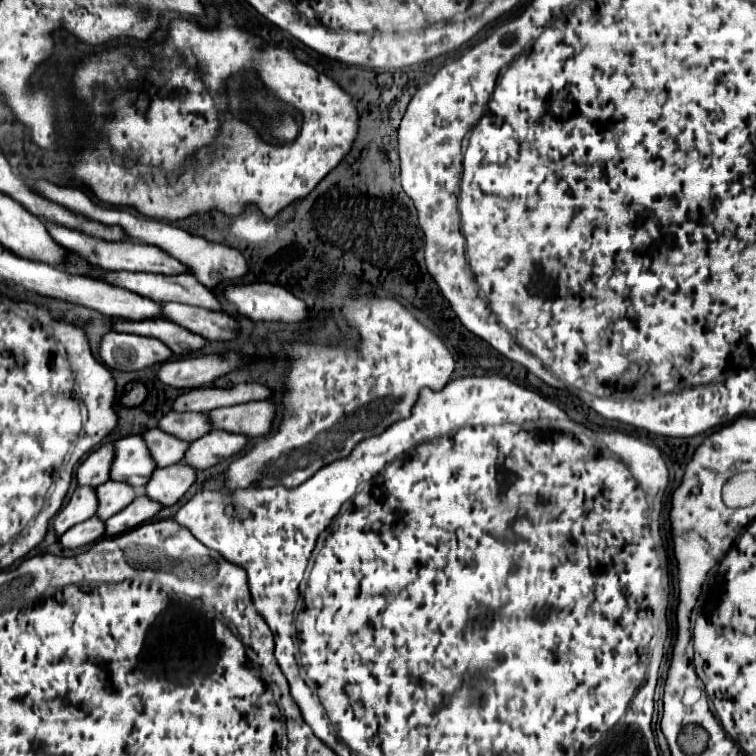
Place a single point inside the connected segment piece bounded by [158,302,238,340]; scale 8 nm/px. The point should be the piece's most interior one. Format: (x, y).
(215, 325)

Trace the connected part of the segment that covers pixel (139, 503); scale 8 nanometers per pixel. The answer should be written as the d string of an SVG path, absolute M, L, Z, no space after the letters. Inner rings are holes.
M144 496L134 498L124 510L106 520L106 536L118 536L136 528L142 522L152 520L160 508L162 506L158 506L154 500L144 500Z

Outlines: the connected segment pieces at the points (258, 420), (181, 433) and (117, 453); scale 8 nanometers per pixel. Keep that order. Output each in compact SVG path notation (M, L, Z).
M260 400L230 408L216 408L208 412L208 420L212 430L256 438L268 434L274 420L274 404L268 400Z
M168 412L160 422L158 428L176 436L178 440L184 442L194 442L200 436L208 432L208 422L204 420L206 414L196 414L196 412Z
M128 436L114 442L110 480L126 482L132 488L142 490L154 468L156 464L152 464L148 448L144 448L144 440L140 440L140 436Z

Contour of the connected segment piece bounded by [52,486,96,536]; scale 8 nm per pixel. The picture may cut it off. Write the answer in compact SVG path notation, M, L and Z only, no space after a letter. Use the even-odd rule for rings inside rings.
M76 488L68 504L54 516L54 532L62 536L68 528L92 518L96 514L96 492L94 488Z

